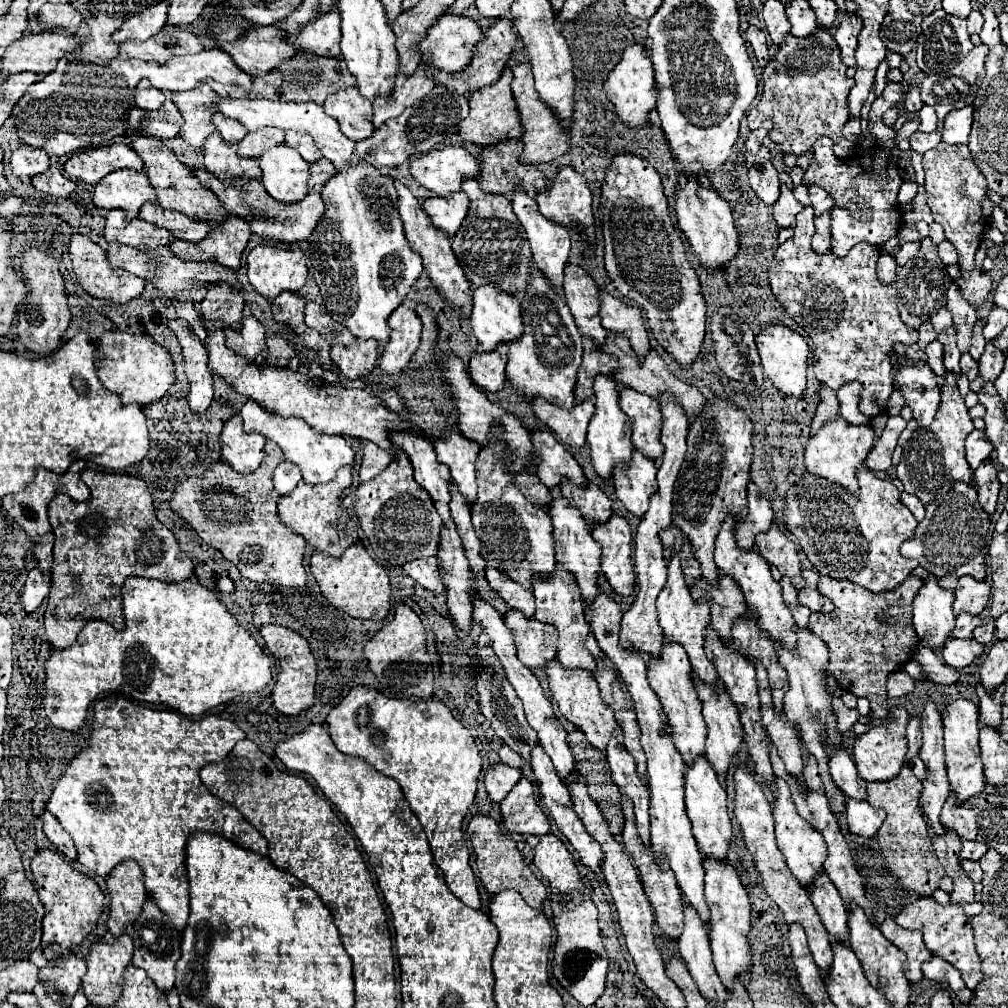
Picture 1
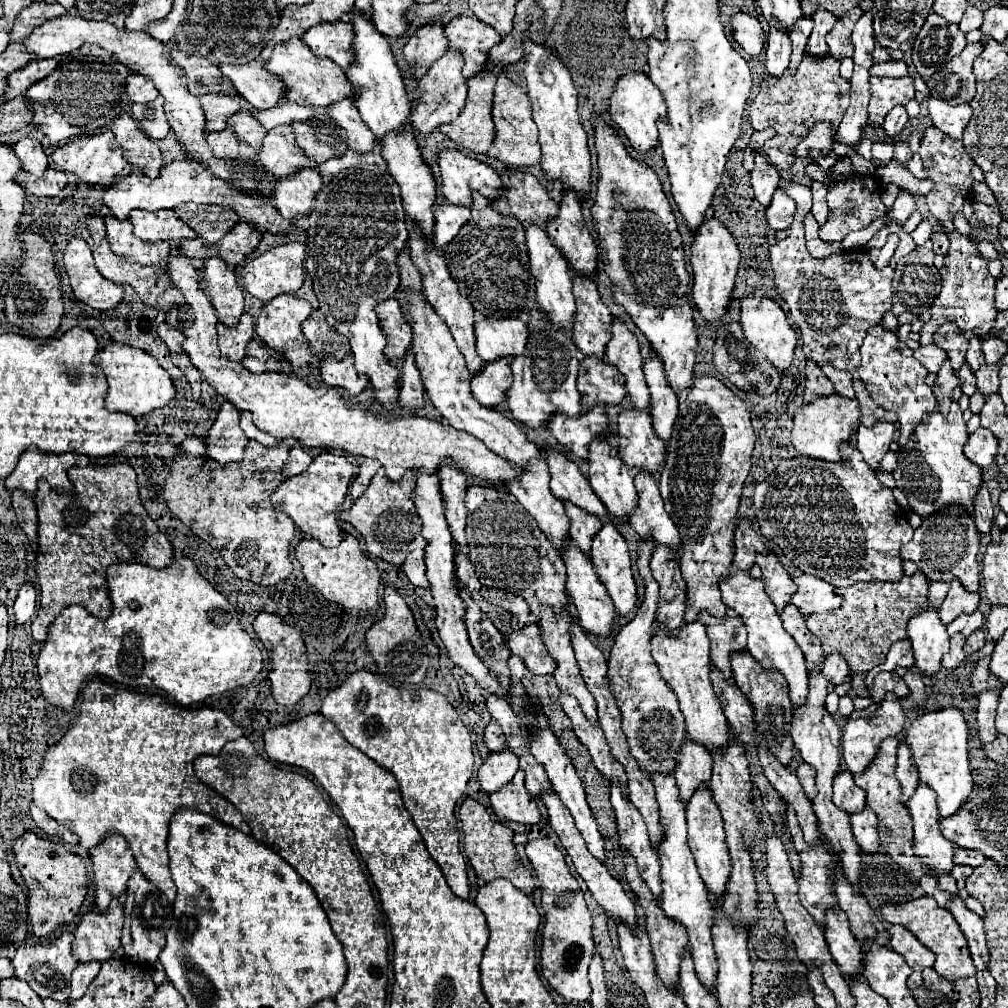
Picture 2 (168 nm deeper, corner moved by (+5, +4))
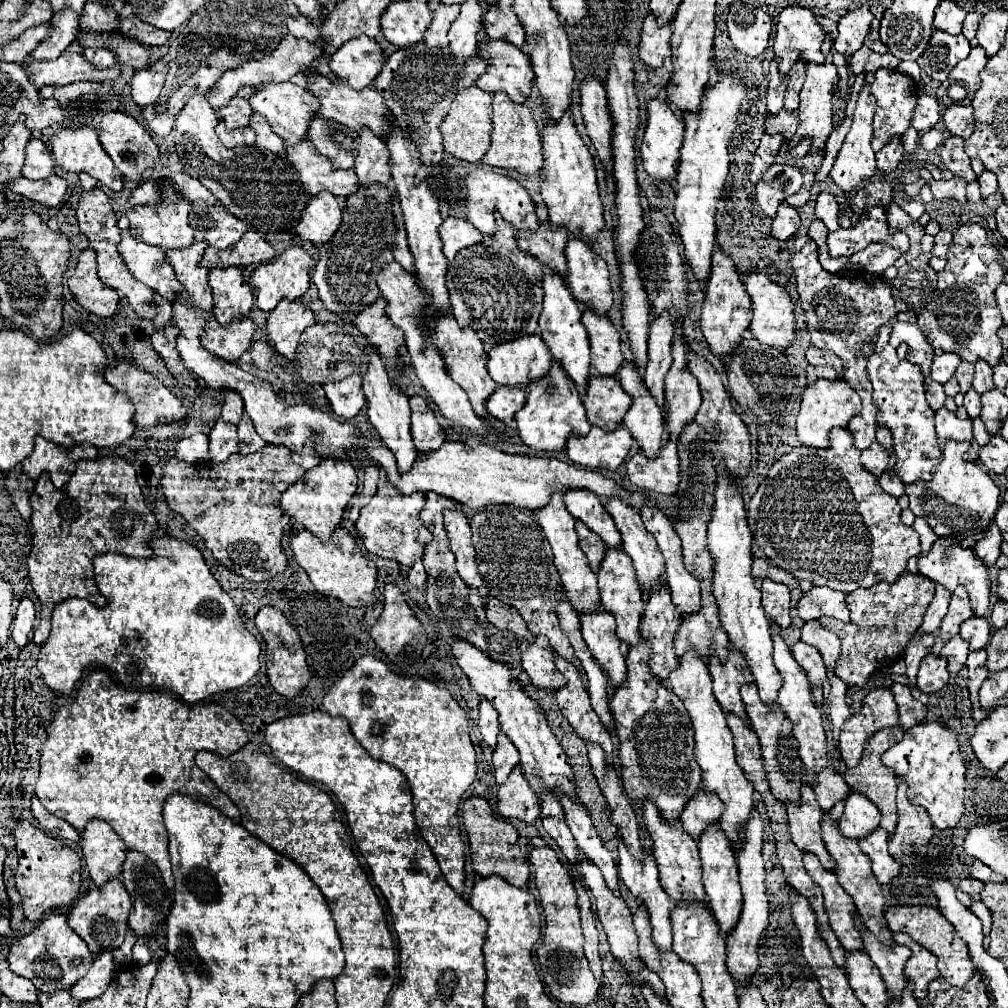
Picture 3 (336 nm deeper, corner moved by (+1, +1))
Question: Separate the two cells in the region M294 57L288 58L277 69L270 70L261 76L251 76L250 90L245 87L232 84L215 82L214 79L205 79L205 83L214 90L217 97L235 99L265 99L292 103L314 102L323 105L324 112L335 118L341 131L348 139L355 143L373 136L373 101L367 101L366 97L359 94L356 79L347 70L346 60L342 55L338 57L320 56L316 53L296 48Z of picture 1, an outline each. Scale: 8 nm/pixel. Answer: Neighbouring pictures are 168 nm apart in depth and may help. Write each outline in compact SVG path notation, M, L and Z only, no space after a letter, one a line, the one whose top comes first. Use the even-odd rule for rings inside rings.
M296 48L294 57L288 58L283 65L277 69L270 70L261 76L251 76L252 84L250 90L245 87L232 84L215 82L214 79L205 79L205 83L214 90L217 97L235 99L265 99L272 101L283 101L292 103L314 102L323 105L327 96L355 86L356 79L347 70L346 60L342 55L338 57L320 56L316 53Z
M358 86L339 90L327 96L324 112L335 118L341 131L355 143L373 136L373 101L359 94Z

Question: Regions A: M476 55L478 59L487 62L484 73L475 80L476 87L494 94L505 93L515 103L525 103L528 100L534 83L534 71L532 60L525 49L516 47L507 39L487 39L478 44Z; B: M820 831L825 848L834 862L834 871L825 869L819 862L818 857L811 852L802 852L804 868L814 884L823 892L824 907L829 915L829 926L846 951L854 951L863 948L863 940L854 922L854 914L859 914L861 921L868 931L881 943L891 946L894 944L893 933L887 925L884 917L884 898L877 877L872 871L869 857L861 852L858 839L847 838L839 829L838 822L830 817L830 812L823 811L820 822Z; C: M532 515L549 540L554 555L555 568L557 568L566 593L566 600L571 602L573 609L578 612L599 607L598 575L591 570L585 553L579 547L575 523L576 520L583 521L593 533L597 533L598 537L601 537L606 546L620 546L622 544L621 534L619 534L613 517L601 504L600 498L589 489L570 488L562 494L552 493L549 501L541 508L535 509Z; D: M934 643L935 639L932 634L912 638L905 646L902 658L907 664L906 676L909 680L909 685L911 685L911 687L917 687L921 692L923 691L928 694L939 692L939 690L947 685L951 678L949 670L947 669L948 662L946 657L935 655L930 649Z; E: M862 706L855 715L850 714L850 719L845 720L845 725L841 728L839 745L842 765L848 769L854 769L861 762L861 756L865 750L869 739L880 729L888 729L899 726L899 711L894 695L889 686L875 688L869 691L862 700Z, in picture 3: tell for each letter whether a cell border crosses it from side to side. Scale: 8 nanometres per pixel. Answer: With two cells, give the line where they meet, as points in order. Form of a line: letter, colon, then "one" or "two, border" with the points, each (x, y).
A: one
B: two, border (834, 871), (838, 882), (852, 899), (856, 912)
C: two, border (562, 494), (561, 497), (564, 505), (575, 520)
D: two, border (930, 650), (918, 664), (917, 686)
E: one

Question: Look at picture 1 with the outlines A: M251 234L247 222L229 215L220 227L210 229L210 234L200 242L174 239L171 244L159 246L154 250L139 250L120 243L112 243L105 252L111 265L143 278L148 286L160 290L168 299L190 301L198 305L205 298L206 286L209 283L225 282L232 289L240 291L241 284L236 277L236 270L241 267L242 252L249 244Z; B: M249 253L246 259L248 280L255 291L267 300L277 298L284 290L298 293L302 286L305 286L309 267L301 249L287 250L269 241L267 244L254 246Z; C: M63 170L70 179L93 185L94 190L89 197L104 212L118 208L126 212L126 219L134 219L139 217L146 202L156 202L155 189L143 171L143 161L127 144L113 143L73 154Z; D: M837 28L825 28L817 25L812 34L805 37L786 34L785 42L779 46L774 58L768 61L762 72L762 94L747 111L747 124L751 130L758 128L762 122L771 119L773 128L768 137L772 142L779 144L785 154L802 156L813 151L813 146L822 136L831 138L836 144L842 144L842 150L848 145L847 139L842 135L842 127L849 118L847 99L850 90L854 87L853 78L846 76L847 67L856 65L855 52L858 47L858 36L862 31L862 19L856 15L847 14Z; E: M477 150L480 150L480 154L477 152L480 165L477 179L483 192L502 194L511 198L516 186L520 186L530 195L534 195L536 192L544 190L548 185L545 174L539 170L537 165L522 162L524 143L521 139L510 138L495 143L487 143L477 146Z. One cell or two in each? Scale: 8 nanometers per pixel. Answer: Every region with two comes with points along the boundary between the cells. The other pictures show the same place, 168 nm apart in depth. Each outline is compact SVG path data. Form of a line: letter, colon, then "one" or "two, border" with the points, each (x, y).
A: two, border (169, 245), (168, 247), (179, 257), (191, 260), (215, 260), (235, 272)
B: one
C: two, border (143, 171), (117, 169), (110, 171), (93, 185)
D: two, border (833, 28), (833, 39), (837, 44), (840, 59), (847, 66)
E: one

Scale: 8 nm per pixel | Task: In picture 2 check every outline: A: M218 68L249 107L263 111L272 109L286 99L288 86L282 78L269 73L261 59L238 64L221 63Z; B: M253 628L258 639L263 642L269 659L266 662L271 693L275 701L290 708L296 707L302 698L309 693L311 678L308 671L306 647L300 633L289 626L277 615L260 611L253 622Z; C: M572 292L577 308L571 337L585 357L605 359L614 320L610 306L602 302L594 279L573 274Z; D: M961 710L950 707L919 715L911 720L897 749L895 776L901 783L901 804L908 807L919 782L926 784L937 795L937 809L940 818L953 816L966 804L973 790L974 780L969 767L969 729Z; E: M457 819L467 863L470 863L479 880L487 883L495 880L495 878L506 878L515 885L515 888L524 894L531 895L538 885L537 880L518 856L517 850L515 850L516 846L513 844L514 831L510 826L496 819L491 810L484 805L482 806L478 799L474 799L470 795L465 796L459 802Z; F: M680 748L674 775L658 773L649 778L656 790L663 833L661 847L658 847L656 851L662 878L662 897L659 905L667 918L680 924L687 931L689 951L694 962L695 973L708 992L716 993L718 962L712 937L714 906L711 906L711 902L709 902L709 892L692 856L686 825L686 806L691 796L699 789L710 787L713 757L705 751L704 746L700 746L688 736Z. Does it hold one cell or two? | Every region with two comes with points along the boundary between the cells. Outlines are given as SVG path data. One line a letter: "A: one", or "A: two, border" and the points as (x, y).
A: one
B: one
C: one
D: two, border (902, 738), (910, 750), (914, 768), (920, 781)
E: one
F: two, border (674, 775), (678, 798), (685, 807)

